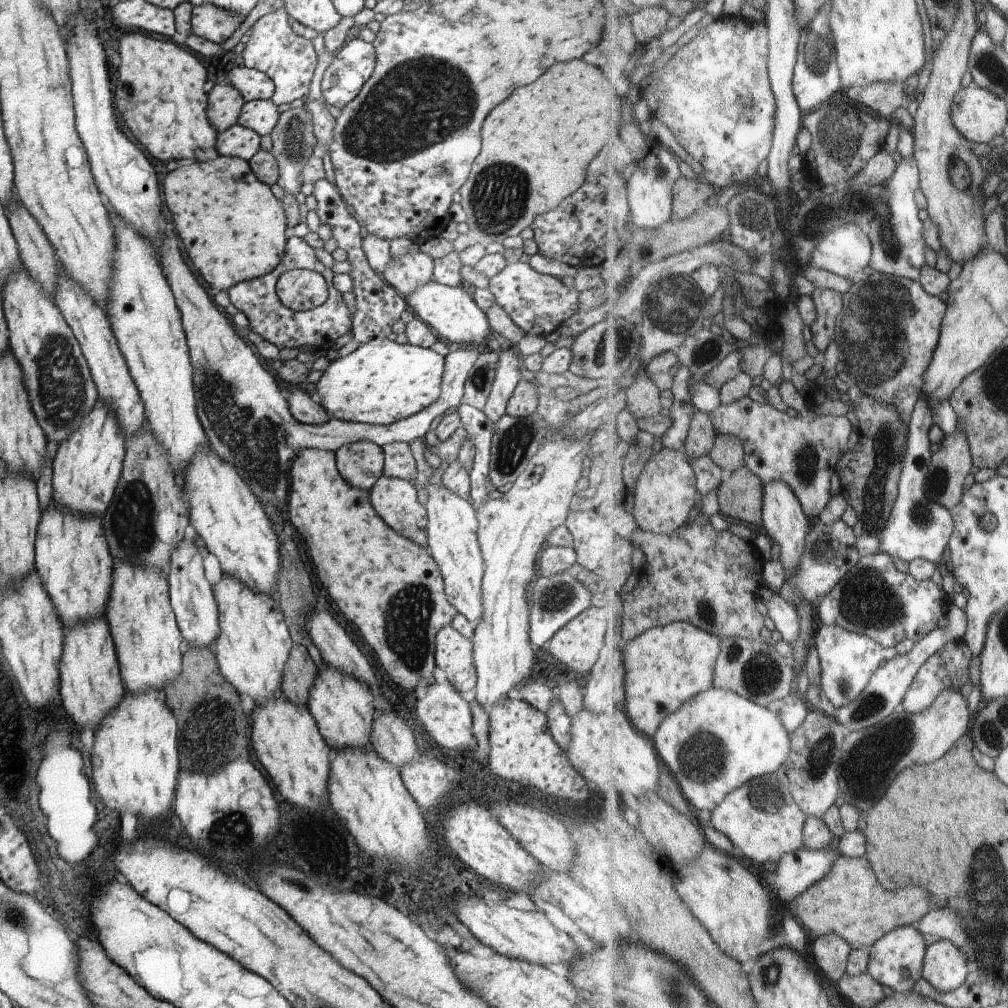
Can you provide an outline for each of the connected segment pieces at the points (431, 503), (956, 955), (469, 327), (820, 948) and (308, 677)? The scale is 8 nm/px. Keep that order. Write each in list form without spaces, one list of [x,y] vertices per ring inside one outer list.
[[[435,463],[436,474],[425,486],[429,494],[428,503],[424,505],[427,509],[427,548],[440,570],[448,603],[478,626],[485,612],[481,587],[485,563],[477,538],[477,512],[470,502],[449,492],[441,484],[442,467],[442,464]]]
[[[942,940],[929,946],[925,978],[940,991],[950,993],[967,984],[973,967],[962,948],[952,940]]]
[[[430,280],[424,287],[418,288],[412,295],[406,297],[406,302],[414,309],[417,319],[432,328],[438,337],[449,341],[453,347],[487,349],[486,343],[494,331],[488,323],[486,312],[473,300],[469,287],[453,288]]]
[[[837,933],[818,936],[813,942],[813,956],[829,981],[840,982],[849,973],[855,949]]]
[[[294,643],[290,648],[288,662],[284,666],[284,676],[280,686],[282,696],[290,700],[292,704],[307,706],[310,690],[318,676],[316,668],[306,647],[300,643]]]

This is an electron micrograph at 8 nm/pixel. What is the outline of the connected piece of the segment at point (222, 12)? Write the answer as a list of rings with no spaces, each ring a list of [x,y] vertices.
[[[202,4],[193,9],[191,32],[199,38],[221,45],[236,32],[245,18],[212,4]]]

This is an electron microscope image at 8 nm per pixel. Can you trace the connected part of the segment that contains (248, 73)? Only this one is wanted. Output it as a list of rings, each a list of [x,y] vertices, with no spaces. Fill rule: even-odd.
[[[233,66],[228,70],[227,82],[232,84],[243,97],[243,100],[272,99],[275,92],[272,80],[257,69],[246,66]]]

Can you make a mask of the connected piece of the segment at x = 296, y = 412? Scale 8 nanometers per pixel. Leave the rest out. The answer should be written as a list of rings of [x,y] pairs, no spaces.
[[[294,389],[287,400],[292,417],[300,423],[306,425],[324,425],[330,420],[324,408],[312,400],[306,391]]]

